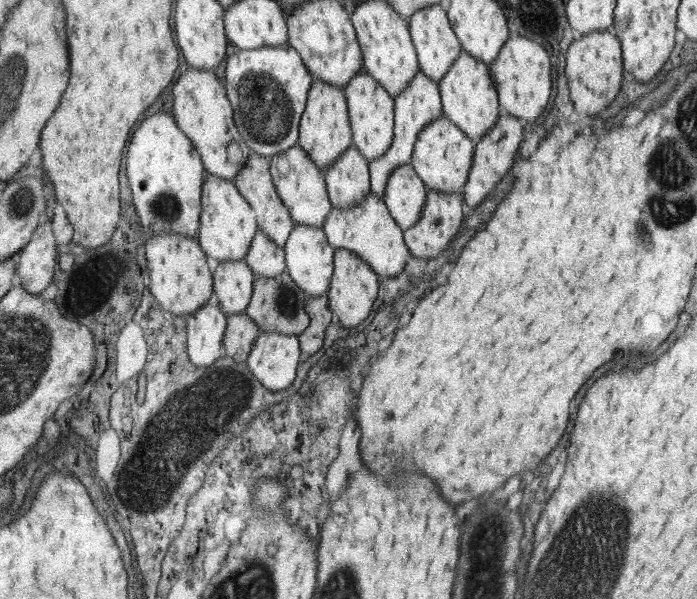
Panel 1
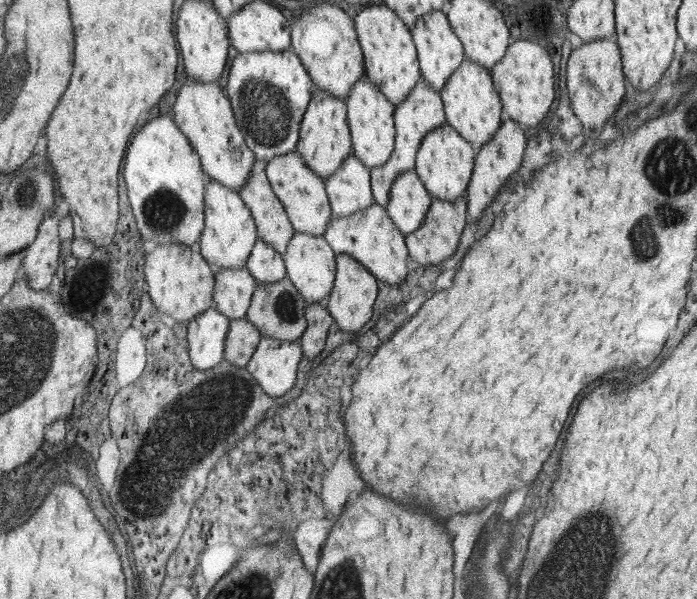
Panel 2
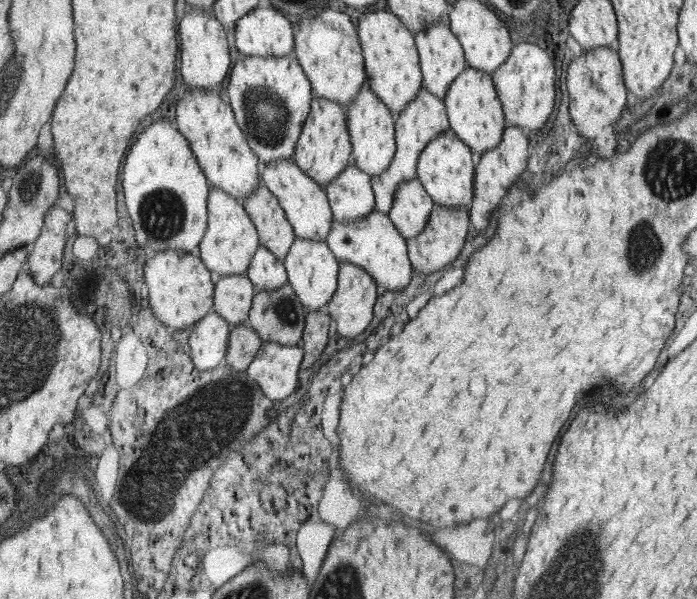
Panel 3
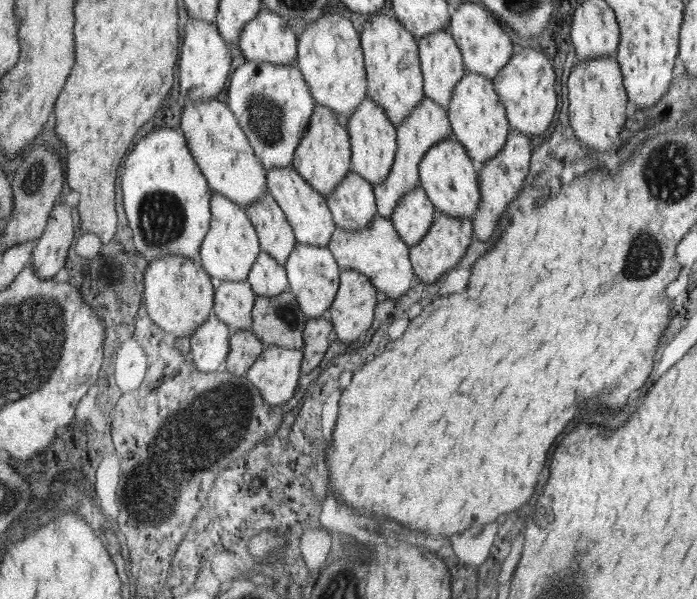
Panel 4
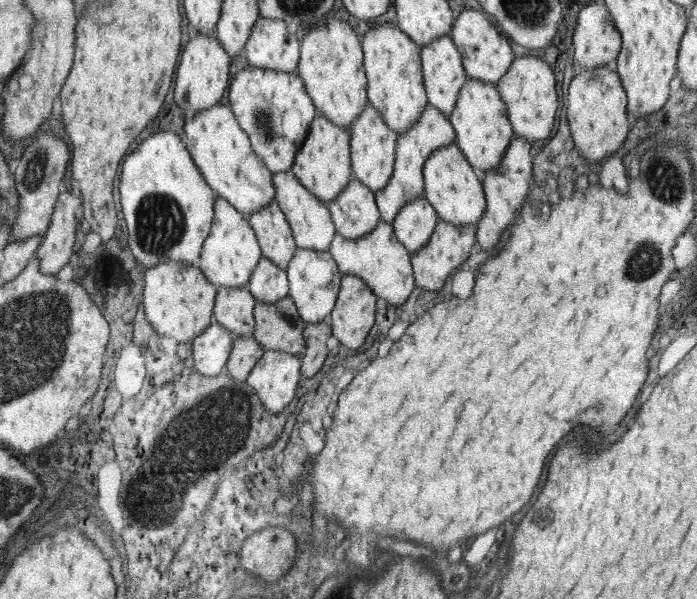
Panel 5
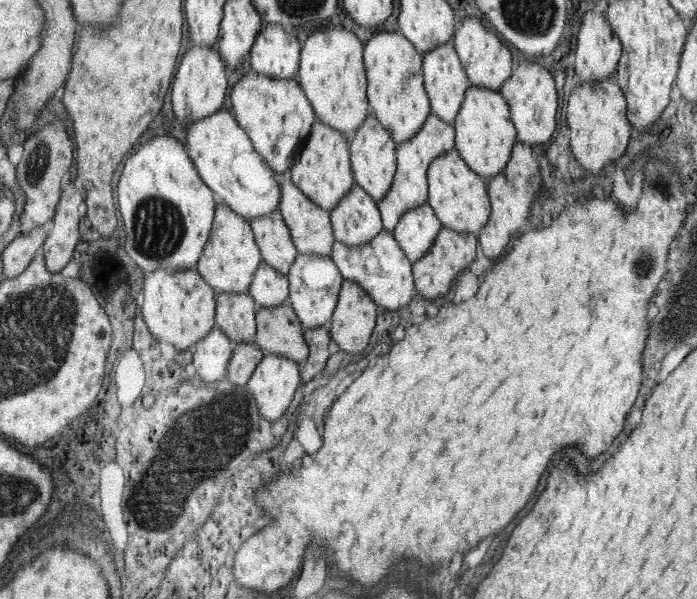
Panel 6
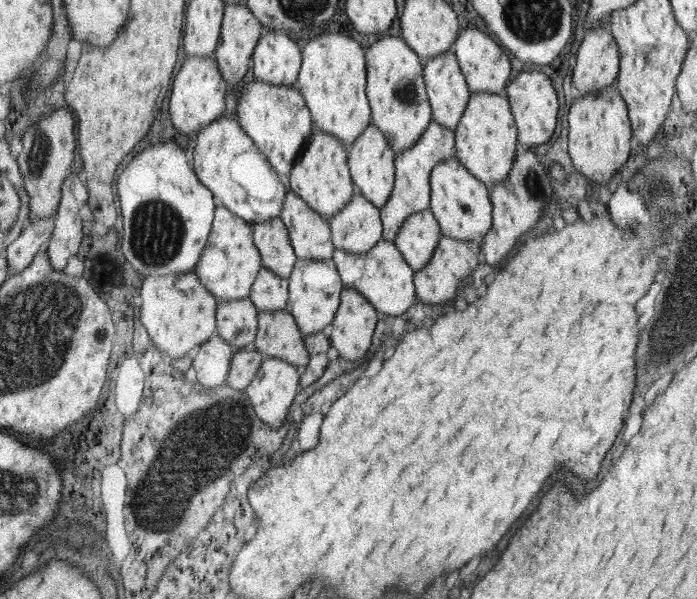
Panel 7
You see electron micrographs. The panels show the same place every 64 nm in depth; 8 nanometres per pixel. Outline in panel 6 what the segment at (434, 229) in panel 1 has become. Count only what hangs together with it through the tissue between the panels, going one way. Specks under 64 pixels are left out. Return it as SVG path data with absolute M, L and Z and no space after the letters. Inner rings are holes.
M442 227L438 232L437 239L434 240L434 246L430 247L426 255L414 263L414 280L417 281L418 293L424 299L435 300L436 298L447 298L450 293L452 280L460 273L465 272L468 265L475 260L476 248L478 242L474 238L474 234L461 234L455 232L454 229Z

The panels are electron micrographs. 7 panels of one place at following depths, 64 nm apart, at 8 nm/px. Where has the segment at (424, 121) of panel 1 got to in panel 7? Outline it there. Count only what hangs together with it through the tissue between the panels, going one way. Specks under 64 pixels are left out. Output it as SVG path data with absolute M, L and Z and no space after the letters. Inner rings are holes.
M430 121L428 130L422 135L422 138L418 139L416 144L400 153L396 153L396 182L390 198L380 210L384 221L386 240L389 242L395 240L402 224L410 218L410 215L430 208L430 199L432 198L430 175L433 174L434 167L438 166L438 163L456 156L456 152L455 131L436 123L436 121Z

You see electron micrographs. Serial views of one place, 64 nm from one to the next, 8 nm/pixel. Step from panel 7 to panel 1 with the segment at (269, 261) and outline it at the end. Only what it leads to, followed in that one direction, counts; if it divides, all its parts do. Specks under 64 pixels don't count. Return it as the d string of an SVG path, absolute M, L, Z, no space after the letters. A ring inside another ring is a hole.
M250 151L246 159L246 166L238 171L238 176L234 180L239 192L246 197L250 206L256 213L256 222L259 229L267 234L276 244L284 248L286 240L292 235L293 229L296 227L292 216L290 216L289 208L286 207L284 200L278 195L276 184L273 177L270 176L271 157L264 156L262 153Z

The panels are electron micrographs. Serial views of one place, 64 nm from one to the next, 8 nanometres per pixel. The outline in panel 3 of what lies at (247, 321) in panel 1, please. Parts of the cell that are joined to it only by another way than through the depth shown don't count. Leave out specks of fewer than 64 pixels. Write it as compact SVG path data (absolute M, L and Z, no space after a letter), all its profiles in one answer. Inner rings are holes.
M240 323L230 333L230 350L224 363L237 372L246 371L258 353L262 339L249 324Z

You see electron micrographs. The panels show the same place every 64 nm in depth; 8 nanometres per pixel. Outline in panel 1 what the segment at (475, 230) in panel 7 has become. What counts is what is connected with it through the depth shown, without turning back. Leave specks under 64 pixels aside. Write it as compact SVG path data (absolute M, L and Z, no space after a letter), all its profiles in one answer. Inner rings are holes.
M442 112L440 117L432 119L418 135L411 164L424 181L427 190L436 189L442 193L462 192L472 167L474 146L466 132Z

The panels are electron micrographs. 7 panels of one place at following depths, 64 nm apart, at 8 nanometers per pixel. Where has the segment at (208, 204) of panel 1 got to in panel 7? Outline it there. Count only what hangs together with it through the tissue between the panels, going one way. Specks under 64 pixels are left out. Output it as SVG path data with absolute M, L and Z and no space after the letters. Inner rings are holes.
M219 206L212 234L208 238L200 261L192 270L200 279L200 283L218 299L244 299L249 297L262 265L260 251L253 243L253 225L237 213L230 212L230 209Z

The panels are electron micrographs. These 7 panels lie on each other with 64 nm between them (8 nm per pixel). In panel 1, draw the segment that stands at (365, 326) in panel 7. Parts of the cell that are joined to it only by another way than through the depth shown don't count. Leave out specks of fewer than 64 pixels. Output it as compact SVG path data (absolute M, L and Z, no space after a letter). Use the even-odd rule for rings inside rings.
M337 249L333 262L335 267L328 291L329 309L338 315L340 324L358 326L372 312L372 304L374 304L376 292L380 288L378 276L370 264L366 263L362 257L352 253L350 249Z

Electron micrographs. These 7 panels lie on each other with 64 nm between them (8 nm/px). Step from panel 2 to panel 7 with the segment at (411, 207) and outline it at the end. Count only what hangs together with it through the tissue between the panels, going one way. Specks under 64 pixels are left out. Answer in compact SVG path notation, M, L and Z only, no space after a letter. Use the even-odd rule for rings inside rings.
M428 208L410 215L402 224L393 243L401 249L403 257L416 272L430 261L438 248L441 236L437 217Z

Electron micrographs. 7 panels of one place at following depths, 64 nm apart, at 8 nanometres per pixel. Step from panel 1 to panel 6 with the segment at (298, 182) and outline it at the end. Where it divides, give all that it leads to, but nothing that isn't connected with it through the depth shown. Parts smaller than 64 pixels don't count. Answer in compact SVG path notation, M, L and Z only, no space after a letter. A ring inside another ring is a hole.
M290 171L280 174L278 182L282 184L281 206L279 211L282 213L285 224L289 226L289 233L292 235L294 244L297 247L298 254L318 254L319 256L328 256L333 250L333 244L336 243L334 229L330 212L310 200L298 184L291 179Z

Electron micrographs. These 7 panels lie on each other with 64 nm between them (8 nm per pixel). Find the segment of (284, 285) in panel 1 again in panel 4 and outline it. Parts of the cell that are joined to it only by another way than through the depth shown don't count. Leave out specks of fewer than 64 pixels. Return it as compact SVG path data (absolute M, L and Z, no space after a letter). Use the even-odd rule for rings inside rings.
M289 288L274 297L256 296L253 322L251 330L264 344L302 349L306 316Z

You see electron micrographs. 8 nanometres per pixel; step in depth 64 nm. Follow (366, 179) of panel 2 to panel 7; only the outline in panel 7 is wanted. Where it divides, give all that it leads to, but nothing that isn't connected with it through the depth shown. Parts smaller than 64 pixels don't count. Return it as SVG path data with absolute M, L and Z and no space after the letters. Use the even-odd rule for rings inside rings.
M362 193L354 198L342 211L328 220L332 229L334 248L344 249L349 254L365 254L384 236L384 222L380 222L381 211Z

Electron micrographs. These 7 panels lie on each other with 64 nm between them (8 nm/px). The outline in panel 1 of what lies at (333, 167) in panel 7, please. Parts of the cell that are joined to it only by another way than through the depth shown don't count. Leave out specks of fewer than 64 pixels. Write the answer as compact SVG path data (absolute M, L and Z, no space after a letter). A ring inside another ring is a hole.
M320 79L313 81L313 86L309 90L308 106L305 107L302 115L301 139L298 142L303 149L308 151L310 159L314 160L314 163L322 170L332 166L332 163L338 159L338 155L342 155L352 142L353 132L350 132L348 111L344 89Z

